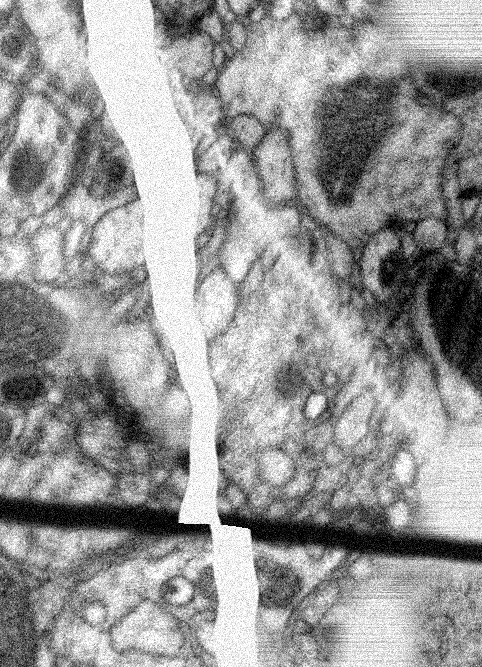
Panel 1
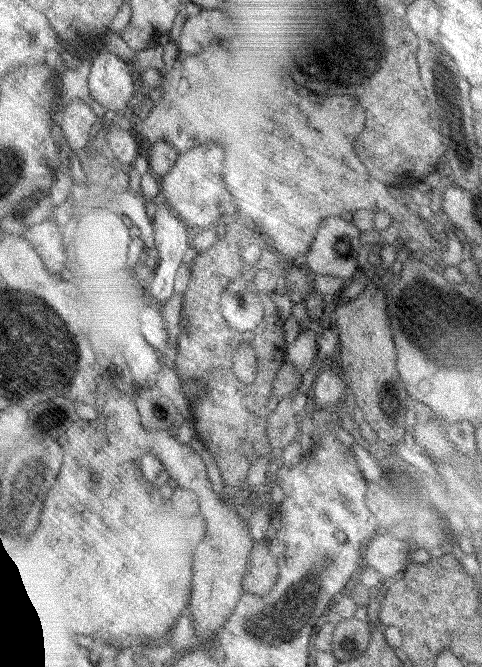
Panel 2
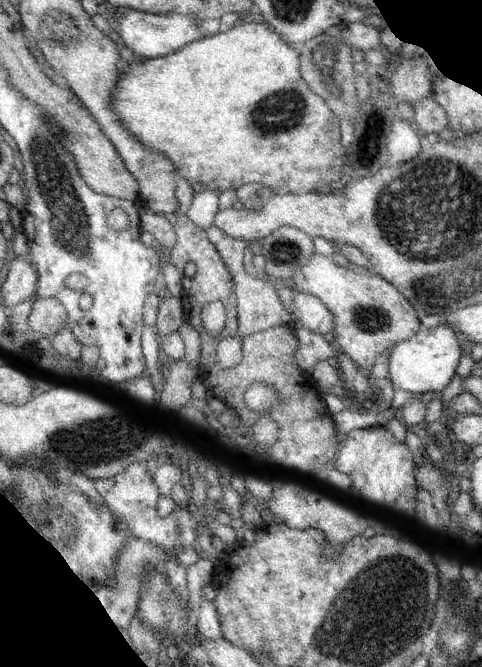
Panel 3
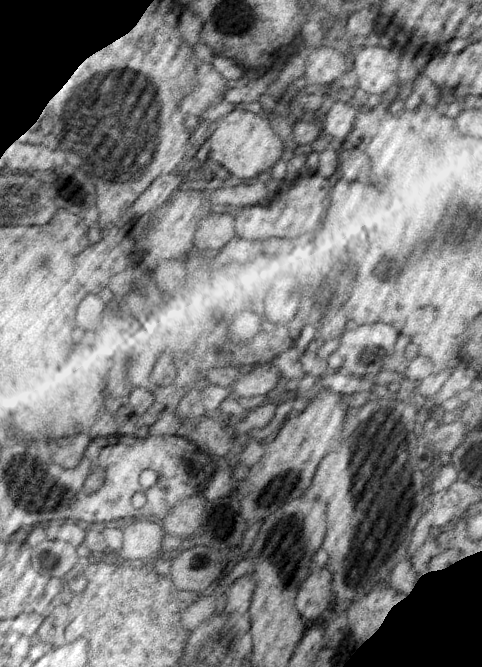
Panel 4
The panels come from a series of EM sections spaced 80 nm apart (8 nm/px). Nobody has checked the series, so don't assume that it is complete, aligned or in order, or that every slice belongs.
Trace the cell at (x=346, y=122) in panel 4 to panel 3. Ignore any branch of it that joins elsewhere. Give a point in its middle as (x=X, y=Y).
(x=473, y=430)

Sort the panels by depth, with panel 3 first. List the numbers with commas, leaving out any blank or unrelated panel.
3, 2, 4, 1

